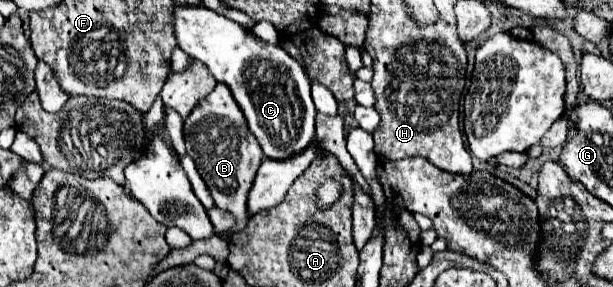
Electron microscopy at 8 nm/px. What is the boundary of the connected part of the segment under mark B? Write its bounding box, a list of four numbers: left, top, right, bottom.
[184,84,264,230]

